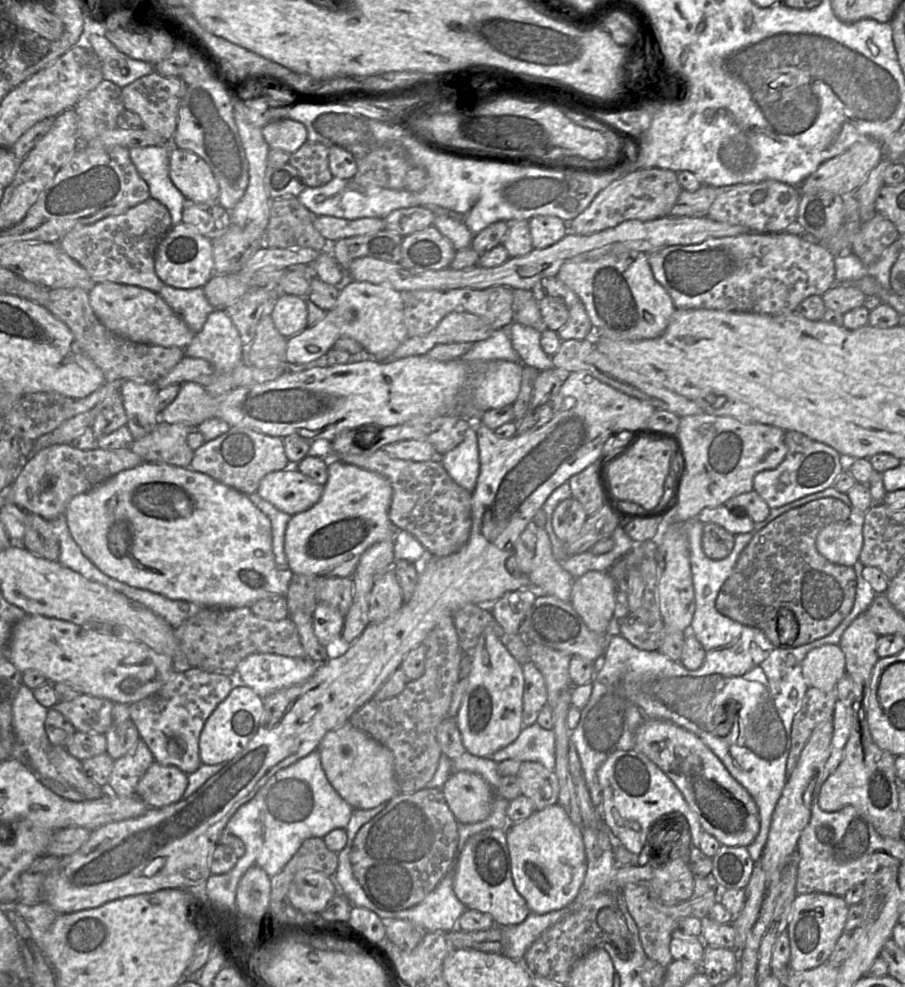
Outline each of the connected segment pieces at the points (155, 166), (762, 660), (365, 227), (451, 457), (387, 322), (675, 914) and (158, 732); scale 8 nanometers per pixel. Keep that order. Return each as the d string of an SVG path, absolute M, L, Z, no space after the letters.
M167 144L129 149L129 156L138 174L148 184L150 196L169 211L172 225L182 222L186 198L169 175L170 146Z
M830 486L770 509L768 517L755 523L750 532L735 535L733 549L721 560L712 560L703 551L704 523L697 518L685 522L695 592L691 628L705 650L704 662L697 670L688 670L680 661L674 661L658 650L646 651L635 647L620 634L608 637L604 665L593 681L593 692L582 709L579 724L570 734L588 789L597 783L597 771L610 755L635 749L635 732L644 721L670 721L697 735L755 800L760 829L747 849L750 857L757 856L753 849L761 849L767 840L773 812L787 781L786 765L793 718L809 689L803 678L802 662L814 648L838 645L852 621L869 608L876 592L862 573L856 573L856 596L851 612L829 635L796 648L775 647L760 629L722 615L716 609L716 599L741 552L759 530L784 512L825 497L840 499L852 511L853 505L847 493Z
M317 216L314 226L328 241L328 247L330 243L343 238L375 233L386 229L384 219L375 217L345 219L333 216Z
M475 424L465 433L463 441L439 458L450 477L461 487L472 492L480 471L478 437Z
M346 280L340 286L336 305L316 325L287 339L286 363L301 365L319 360L340 337L353 338L373 359L389 360L408 338L401 292L386 284Z
M627 884L621 890L621 895L628 912L638 926L640 939L646 956L667 968L674 960L670 951L670 942L673 938L672 933L679 921L686 917L696 917L699 919L708 918L711 908L719 900L721 889L713 887L703 897L694 902L681 902L672 906L654 900L653 897L650 896L650 893L647 888L636 884Z
M199 668L176 669L167 683L148 697L129 704L133 721L154 760L192 774L201 766L199 740L205 722L235 686L234 674L208 672Z

